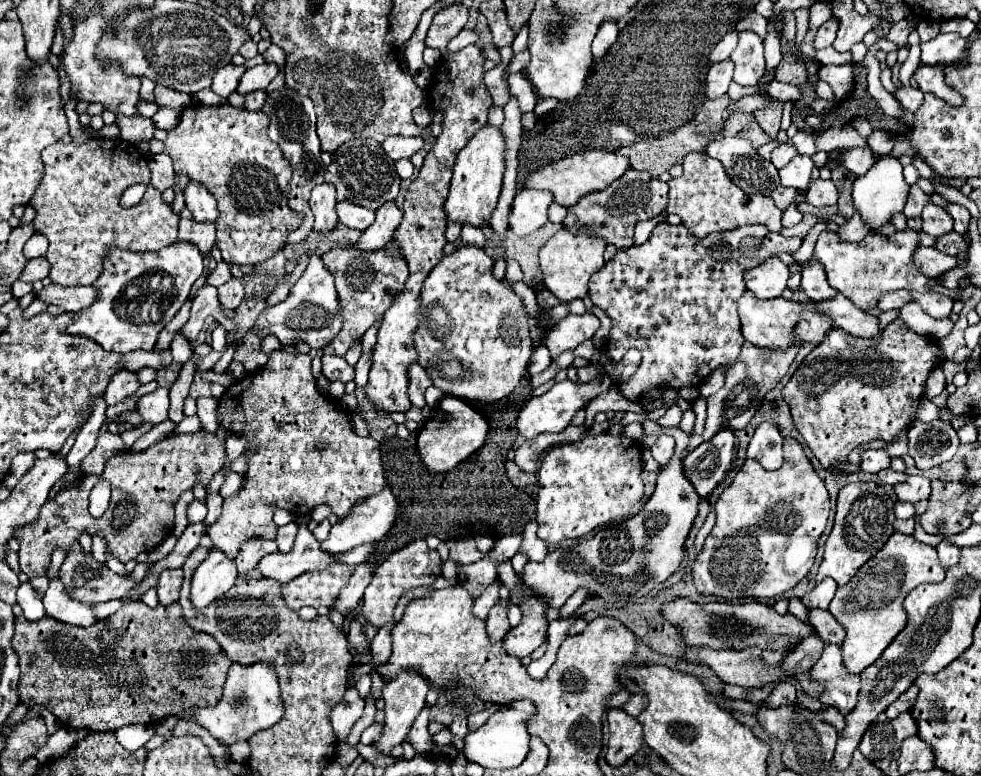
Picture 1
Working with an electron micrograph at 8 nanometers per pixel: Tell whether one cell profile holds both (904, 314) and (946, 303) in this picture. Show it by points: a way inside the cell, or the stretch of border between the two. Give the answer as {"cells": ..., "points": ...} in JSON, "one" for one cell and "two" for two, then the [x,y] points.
{"cells":"two","points":[[912,302],[918,303],[921,306],[921,309],[923,309],[923,311],[927,313],[927,315],[934,317],[936,320],[949,318]]}

